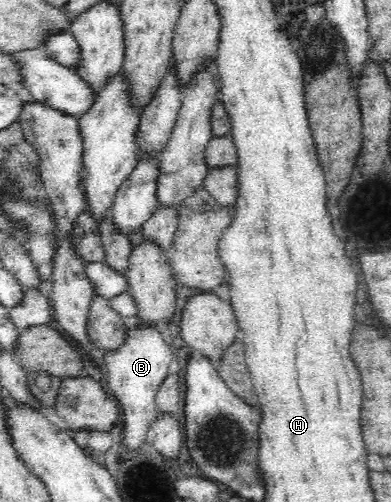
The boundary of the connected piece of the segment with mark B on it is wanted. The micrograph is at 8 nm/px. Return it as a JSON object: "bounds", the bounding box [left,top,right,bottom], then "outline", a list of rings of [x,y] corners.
{"bounds":[103,317,172,450],"outline":[[[140,317],[127,318],[125,321],[126,340],[116,346],[103,350],[104,371],[112,394],[122,407],[124,432],[122,443],[130,450],[138,448],[140,442],[147,438],[148,427],[154,422],[158,407],[156,394],[160,383],[172,369],[170,344],[164,340],[162,332],[154,325],[144,323]]]}

